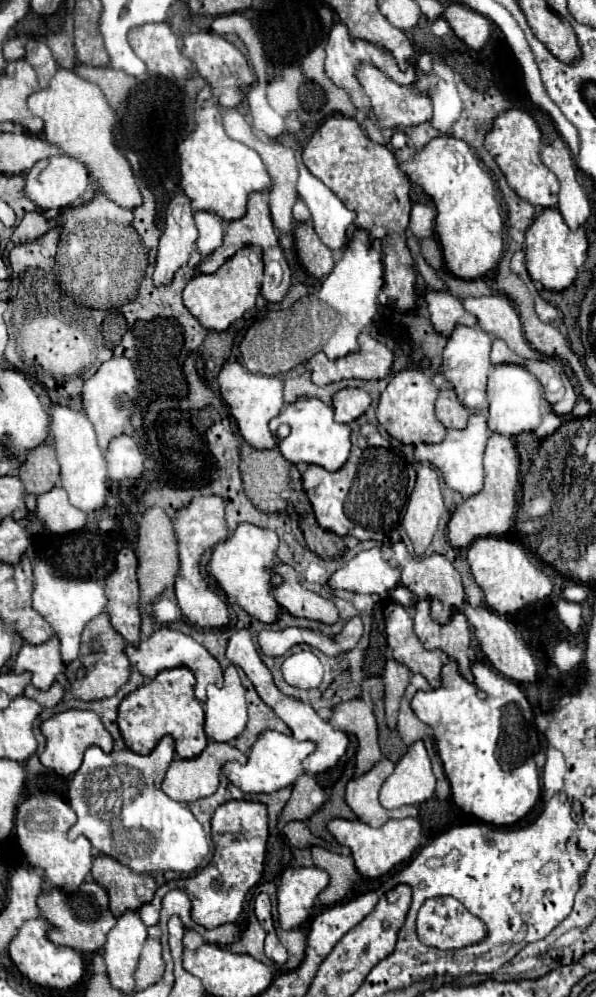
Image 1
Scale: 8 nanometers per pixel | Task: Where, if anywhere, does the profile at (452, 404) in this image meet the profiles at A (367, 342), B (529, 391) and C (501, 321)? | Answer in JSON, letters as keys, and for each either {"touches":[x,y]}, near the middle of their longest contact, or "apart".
{"A":"apart","B":"apart","C":"apart"}

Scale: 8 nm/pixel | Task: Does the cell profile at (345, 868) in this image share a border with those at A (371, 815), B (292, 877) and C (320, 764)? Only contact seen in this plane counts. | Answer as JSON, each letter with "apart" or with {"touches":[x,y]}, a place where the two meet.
{"A":"apart","B":{"touches":[326,873]},"C":"apart"}

